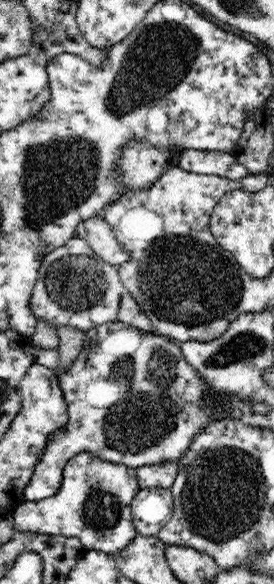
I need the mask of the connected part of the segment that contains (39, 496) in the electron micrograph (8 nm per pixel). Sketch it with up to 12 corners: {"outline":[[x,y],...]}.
{"outline":[[120,320],[78,357],[34,346],[68,423],[23,500],[56,495],[78,453],[178,462],[232,402],[178,343]]}

